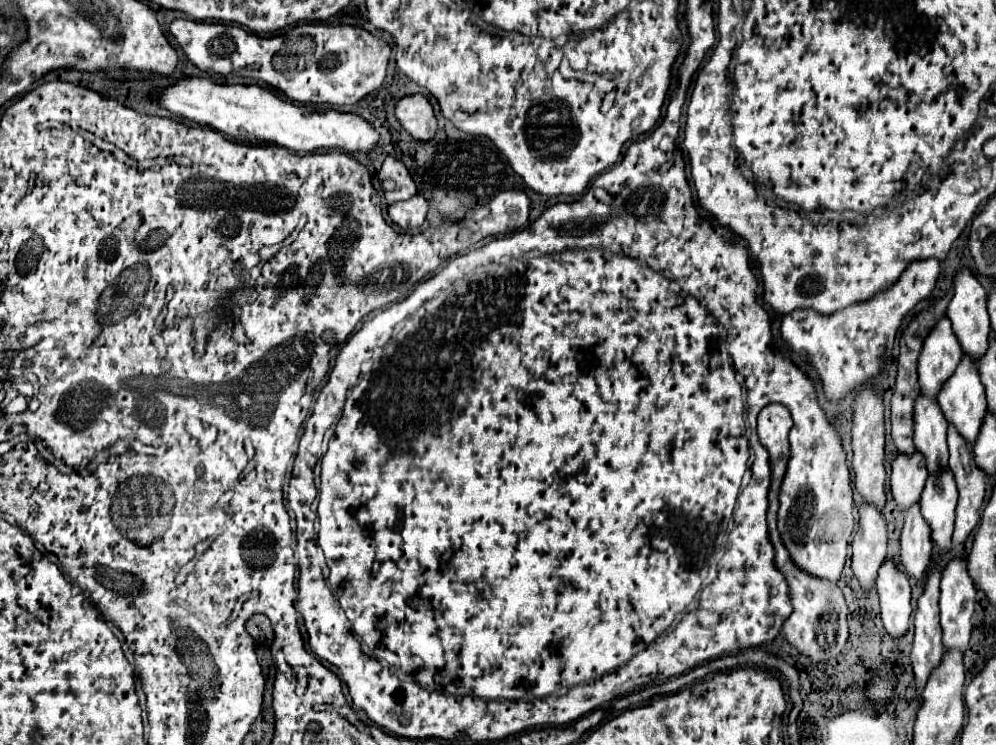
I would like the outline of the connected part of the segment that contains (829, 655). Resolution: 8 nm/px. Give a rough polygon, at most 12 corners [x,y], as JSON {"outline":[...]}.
{"outline":[[768,519],[776,567],[790,583],[790,647],[814,663],[848,641],[840,587],[802,573]]}

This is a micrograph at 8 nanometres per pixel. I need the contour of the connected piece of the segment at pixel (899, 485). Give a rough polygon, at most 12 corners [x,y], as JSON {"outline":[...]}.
{"outline":[[920,453],[898,455],[890,489],[900,513],[918,503],[928,471]]}

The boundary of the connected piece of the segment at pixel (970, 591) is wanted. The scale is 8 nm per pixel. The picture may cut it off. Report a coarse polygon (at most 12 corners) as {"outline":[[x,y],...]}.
{"outline":[[950,561],[940,583],[946,651],[966,651],[976,587],[964,561]]}

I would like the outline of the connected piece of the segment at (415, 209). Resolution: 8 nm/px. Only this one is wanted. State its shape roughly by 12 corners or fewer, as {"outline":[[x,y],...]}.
{"outline":[[422,195],[388,207],[390,219],[406,231],[422,227],[428,203]]}

